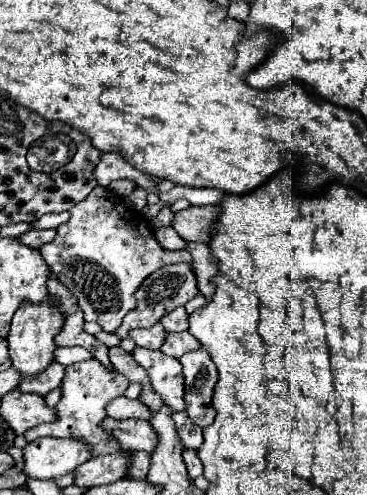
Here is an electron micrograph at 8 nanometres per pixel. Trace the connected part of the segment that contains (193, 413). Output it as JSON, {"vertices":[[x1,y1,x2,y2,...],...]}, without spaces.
{"vertices":[[199,347,193,353,181,355,179,363,183,365,183,377,185,377,187,415,195,425,207,427,215,419,211,395,219,379,217,367,213,365,213,359,209,357,209,351,205,347]]}

